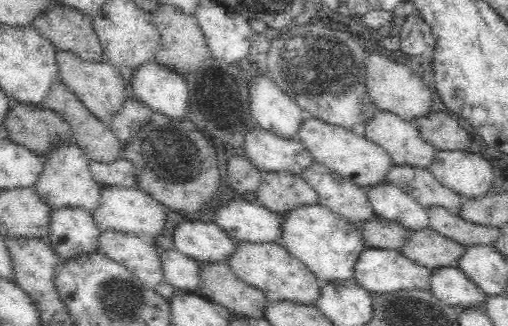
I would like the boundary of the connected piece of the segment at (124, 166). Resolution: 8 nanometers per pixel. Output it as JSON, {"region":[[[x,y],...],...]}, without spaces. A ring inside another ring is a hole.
{"region":[[[121,156],[112,163],[90,160],[88,163],[92,177],[99,185],[122,184],[122,186],[135,186],[136,174],[134,165]]]}

